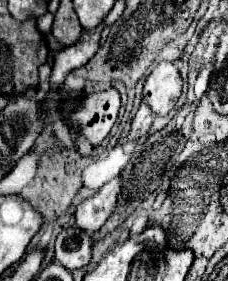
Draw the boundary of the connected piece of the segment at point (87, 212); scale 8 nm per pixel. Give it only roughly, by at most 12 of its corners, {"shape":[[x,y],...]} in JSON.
{"shape":[[122,174],[76,208],[76,226],[98,232],[122,190]]}

